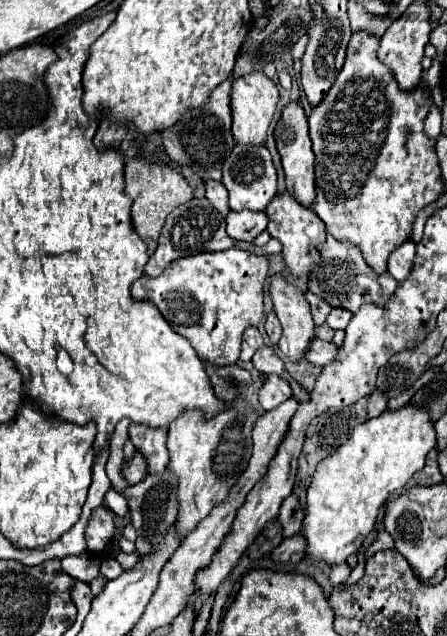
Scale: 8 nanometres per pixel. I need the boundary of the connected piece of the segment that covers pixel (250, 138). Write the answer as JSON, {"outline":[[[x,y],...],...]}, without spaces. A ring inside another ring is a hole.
{"outline":[[[253,70],[243,78],[233,80],[231,84],[231,116],[233,116],[233,138],[235,142],[243,144],[265,144],[267,128],[275,114],[279,102],[279,88],[277,84],[265,76],[263,70]]]}

